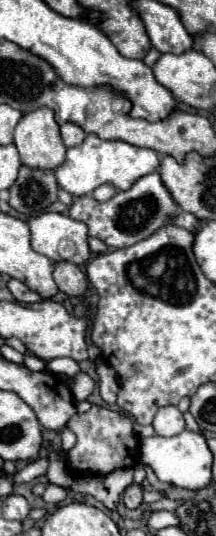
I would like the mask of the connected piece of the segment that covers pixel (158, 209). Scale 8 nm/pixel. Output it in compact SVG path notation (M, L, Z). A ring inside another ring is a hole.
M152 172L144 178L140 178L130 190L118 192L112 200L108 202L98 202L94 196L80 196L72 202L68 216L74 220L80 220L88 226L88 234L100 238L106 246L110 248L128 248L150 234L154 234L158 228L170 222L170 218L176 214L178 206L172 200L170 192L160 180L158 172Z

